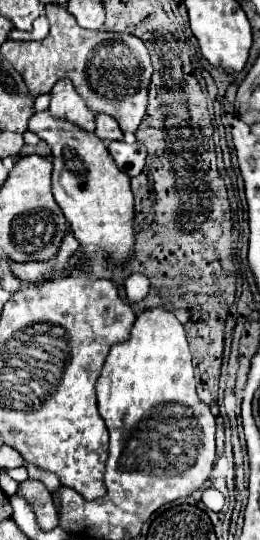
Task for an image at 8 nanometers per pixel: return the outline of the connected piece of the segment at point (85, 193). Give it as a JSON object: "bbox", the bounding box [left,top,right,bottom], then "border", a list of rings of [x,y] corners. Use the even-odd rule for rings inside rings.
{"bbox":[28,109,134,265],"border":[[[48,109],[34,113],[28,129],[44,139],[52,147],[52,157],[62,163],[60,173],[52,173],[52,193],[82,249],[98,245],[110,255],[112,265],[126,263],[134,249],[134,197],[128,175],[118,171],[104,141],[66,119],[52,117]]]}

